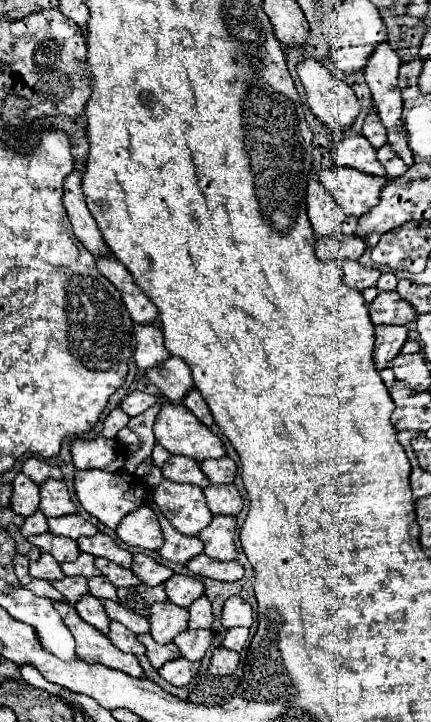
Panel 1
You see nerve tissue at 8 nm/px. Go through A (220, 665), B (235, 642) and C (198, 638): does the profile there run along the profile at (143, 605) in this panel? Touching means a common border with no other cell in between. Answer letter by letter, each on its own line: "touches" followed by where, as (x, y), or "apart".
A: apart
B: apart
C: apart

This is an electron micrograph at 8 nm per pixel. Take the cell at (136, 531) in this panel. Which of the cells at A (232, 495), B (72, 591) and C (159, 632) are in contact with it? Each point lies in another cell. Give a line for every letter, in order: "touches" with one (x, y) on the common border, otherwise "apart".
A: apart
B: apart
C: apart

